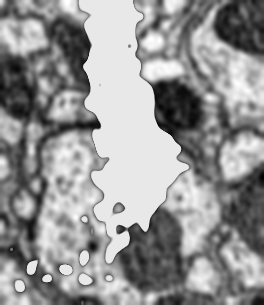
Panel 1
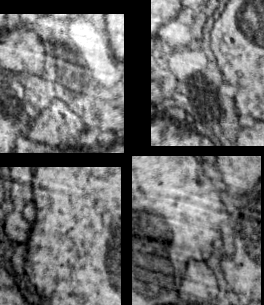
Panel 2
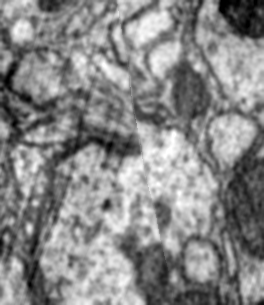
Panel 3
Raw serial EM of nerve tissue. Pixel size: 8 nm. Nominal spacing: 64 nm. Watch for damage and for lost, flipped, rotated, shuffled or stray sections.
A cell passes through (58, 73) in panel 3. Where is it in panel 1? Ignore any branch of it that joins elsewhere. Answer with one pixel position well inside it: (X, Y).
(24, 38)

